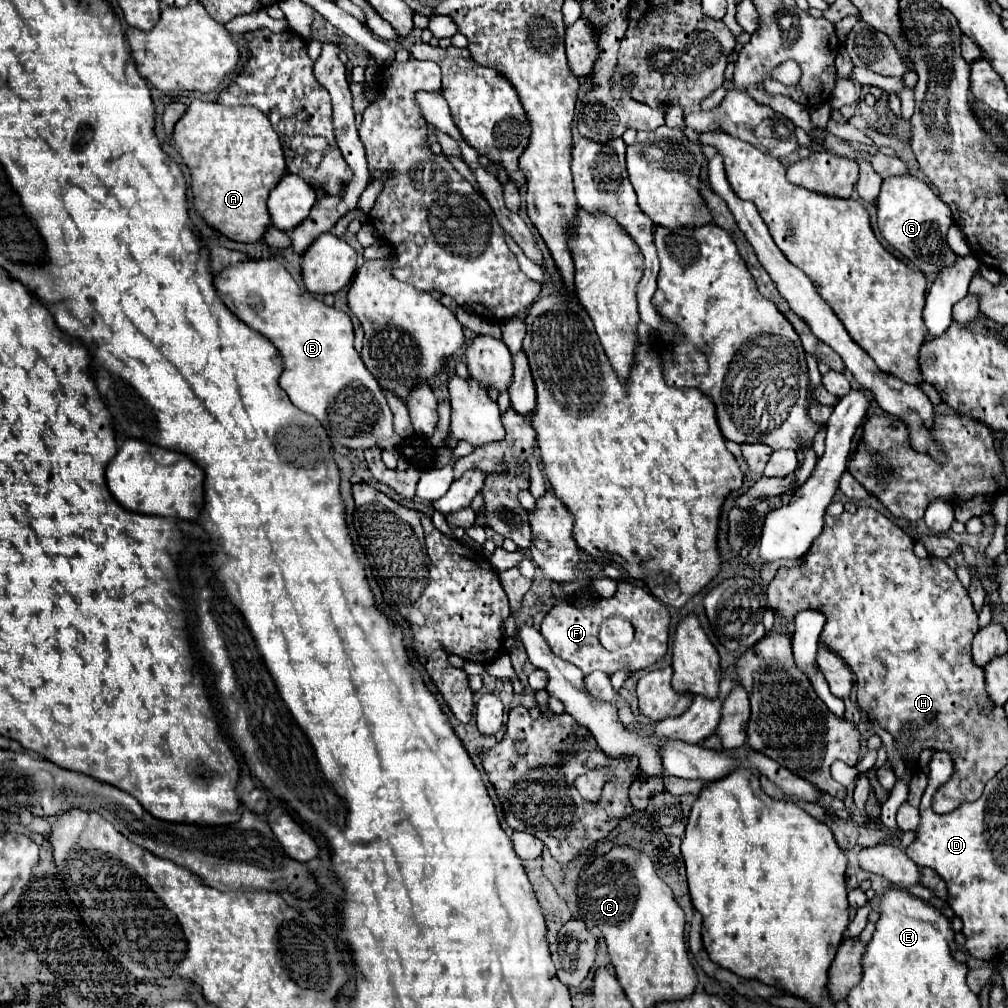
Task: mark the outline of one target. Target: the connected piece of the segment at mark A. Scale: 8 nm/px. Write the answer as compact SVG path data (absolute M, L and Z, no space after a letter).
M194 99L184 117L176 123L172 143L182 155L192 177L192 195L194 209L200 219L222 233L224 237L240 243L256 243L262 239L266 227L270 225L270 213L266 207L268 193L286 173L286 159L278 139L278 133L272 129L268 117L256 107L224 107L214 101Z

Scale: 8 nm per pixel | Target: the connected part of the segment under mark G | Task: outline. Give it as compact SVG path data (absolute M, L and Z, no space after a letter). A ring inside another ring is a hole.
M908 173L884 179L876 207L882 237L906 259L910 259L926 277L938 275L944 265L956 263L956 253L952 253L946 245L946 231L954 223L952 213L922 179Z

